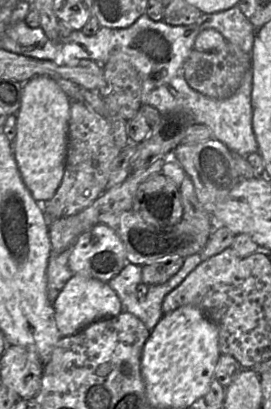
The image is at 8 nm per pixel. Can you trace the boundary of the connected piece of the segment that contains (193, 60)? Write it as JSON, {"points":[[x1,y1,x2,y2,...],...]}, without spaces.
{"points":[[226,41,216,50,203,52,193,48,184,62,184,78,195,91,216,100,231,97,241,84,245,72,251,68,251,55]]}

